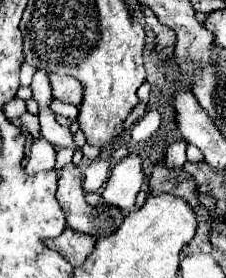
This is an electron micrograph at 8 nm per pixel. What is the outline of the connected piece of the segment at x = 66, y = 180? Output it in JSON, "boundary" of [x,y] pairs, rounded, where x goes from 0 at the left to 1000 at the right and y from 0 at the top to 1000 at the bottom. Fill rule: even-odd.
{"boundary":[[[323,586],[261,608],[252,723],[288,759],[296,809],[358,838],[420,853],[482,845],[544,795],[544,766],[527,766],[527,752],[385,737],[376,687],[358,673],[358,608]]]}

